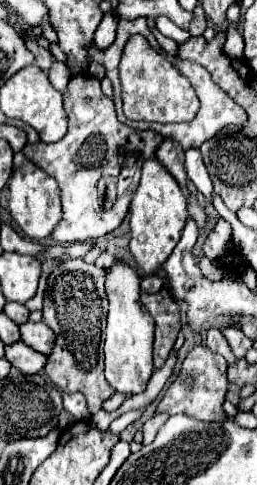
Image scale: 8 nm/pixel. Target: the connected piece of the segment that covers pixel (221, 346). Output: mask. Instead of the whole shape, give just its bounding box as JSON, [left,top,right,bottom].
[206,328,236,364]

